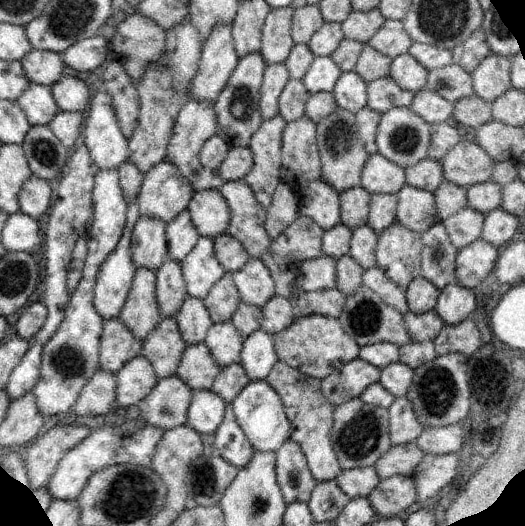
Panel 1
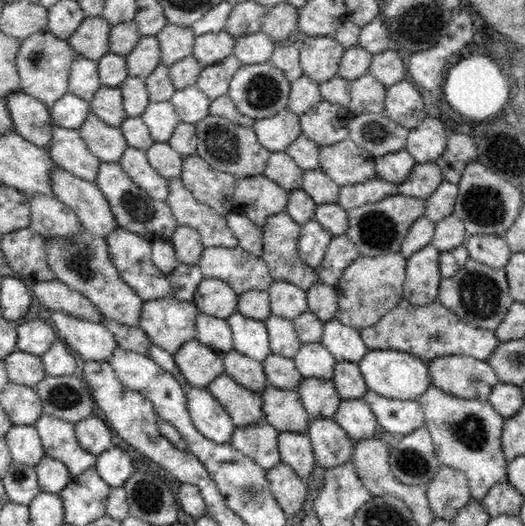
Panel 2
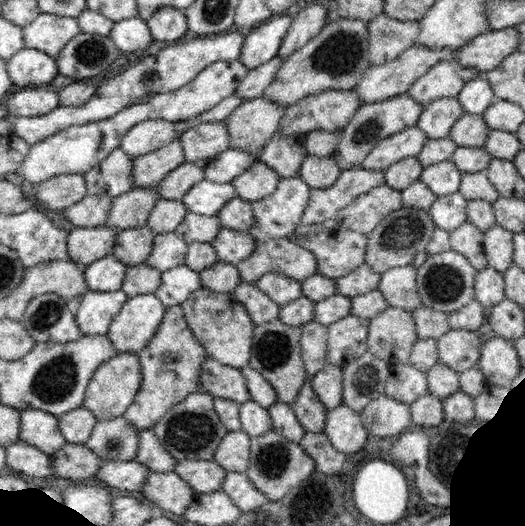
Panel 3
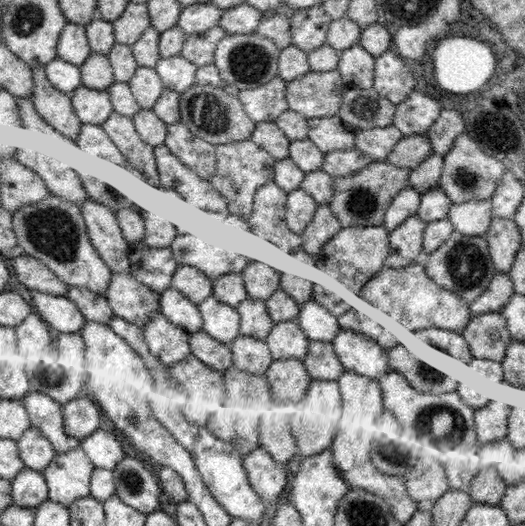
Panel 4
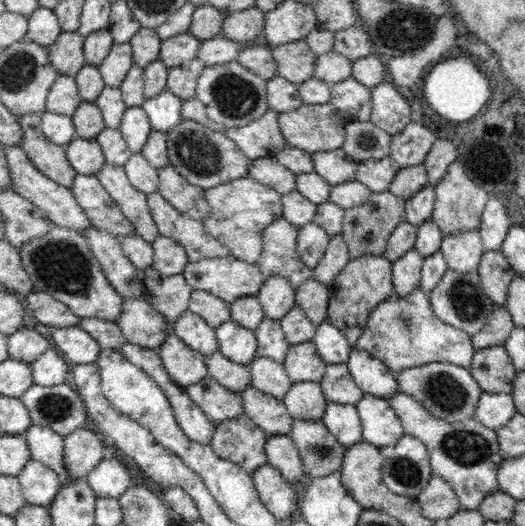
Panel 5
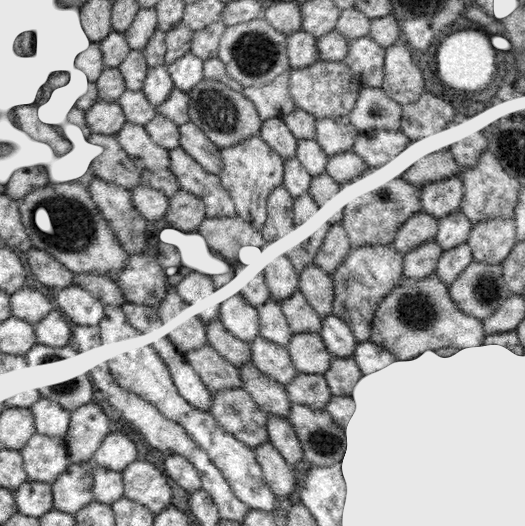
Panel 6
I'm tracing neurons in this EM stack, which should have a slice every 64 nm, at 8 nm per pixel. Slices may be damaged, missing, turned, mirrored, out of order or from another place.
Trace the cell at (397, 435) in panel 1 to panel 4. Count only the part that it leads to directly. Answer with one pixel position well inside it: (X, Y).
(474, 218)

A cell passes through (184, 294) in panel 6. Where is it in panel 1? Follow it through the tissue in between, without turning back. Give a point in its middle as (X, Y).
(182, 235)

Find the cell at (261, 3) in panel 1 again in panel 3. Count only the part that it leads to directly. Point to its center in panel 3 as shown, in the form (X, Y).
(445, 82)

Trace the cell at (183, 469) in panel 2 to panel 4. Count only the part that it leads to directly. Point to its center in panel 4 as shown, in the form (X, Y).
(126, 408)

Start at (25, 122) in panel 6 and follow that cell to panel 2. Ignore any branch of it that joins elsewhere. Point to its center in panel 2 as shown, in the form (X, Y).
(92, 205)

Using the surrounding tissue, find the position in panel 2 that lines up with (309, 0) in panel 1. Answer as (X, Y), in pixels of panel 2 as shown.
(92, 90)

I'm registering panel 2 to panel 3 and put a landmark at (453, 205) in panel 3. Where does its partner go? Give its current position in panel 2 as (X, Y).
(183, 100)

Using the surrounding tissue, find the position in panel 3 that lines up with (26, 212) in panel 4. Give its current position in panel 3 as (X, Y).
(368, 33)

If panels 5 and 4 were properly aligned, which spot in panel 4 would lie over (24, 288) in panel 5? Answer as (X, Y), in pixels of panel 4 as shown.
(10, 250)

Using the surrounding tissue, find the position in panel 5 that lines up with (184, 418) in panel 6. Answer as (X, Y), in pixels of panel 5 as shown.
(182, 447)

